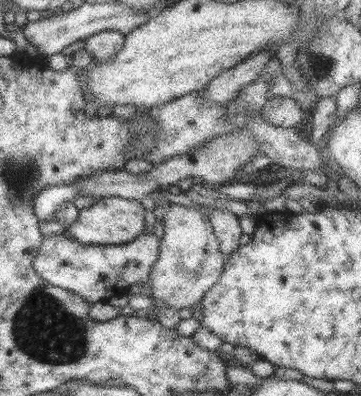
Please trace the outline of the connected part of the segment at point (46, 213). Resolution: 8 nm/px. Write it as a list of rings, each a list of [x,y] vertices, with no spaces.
[[[75,183],[68,185],[44,186],[34,197],[32,206],[36,218],[42,221],[53,220],[55,212],[66,203],[71,202],[74,197],[78,197],[79,189]]]

